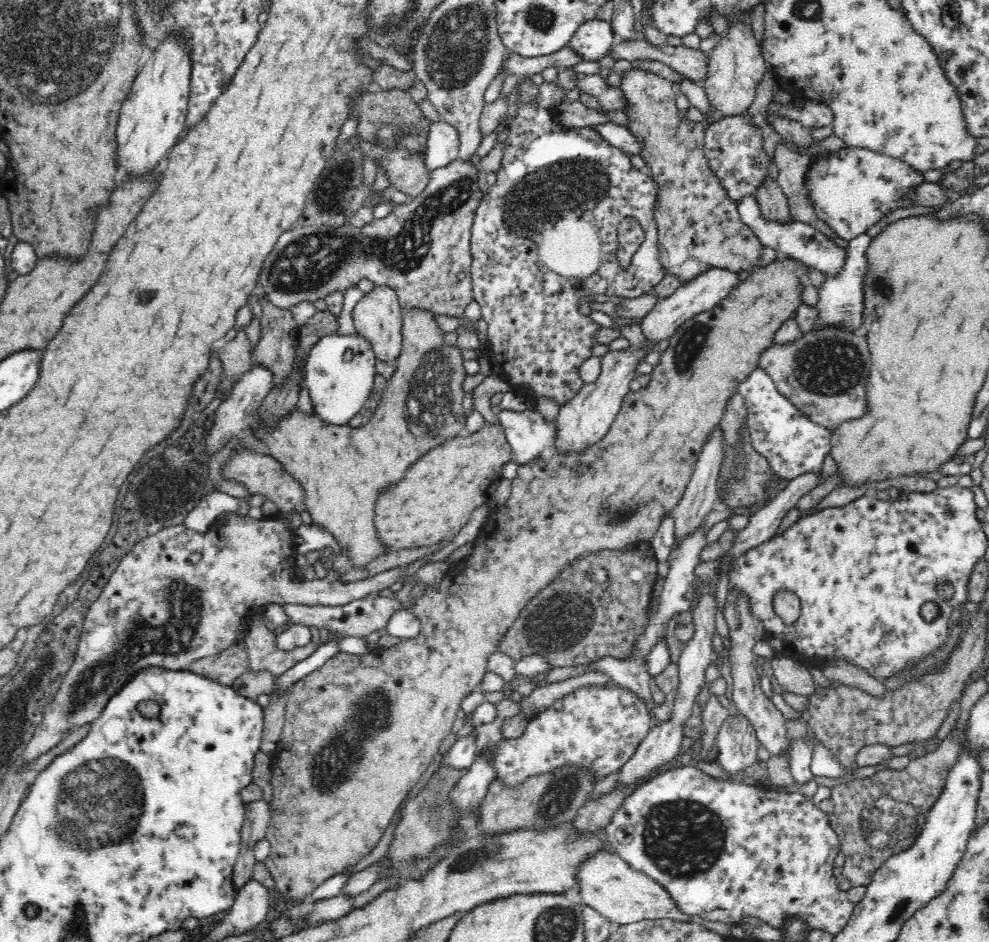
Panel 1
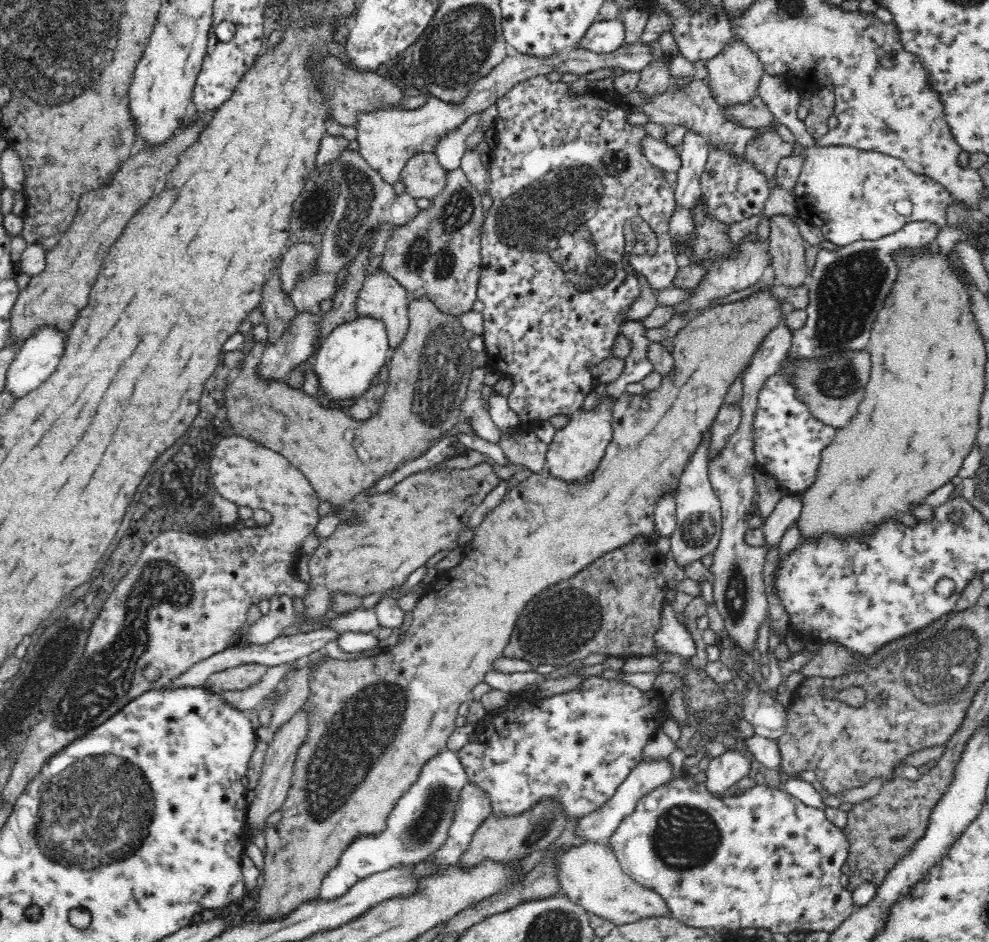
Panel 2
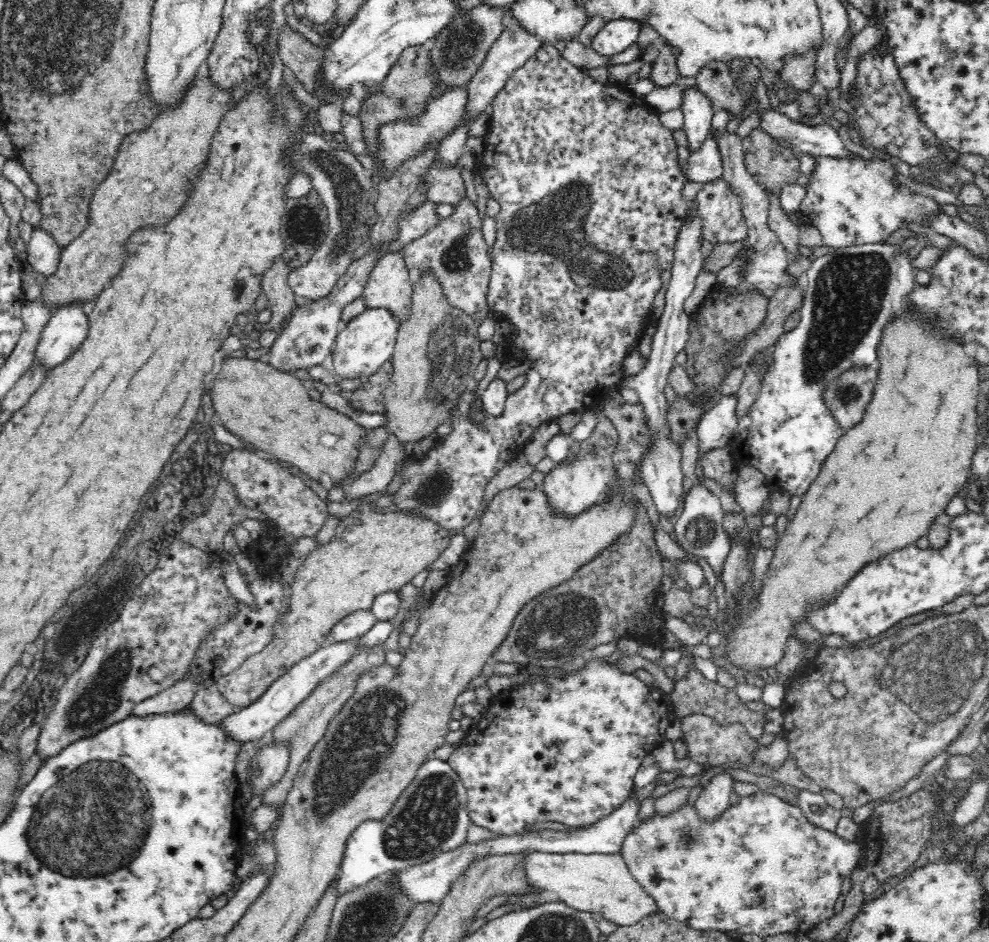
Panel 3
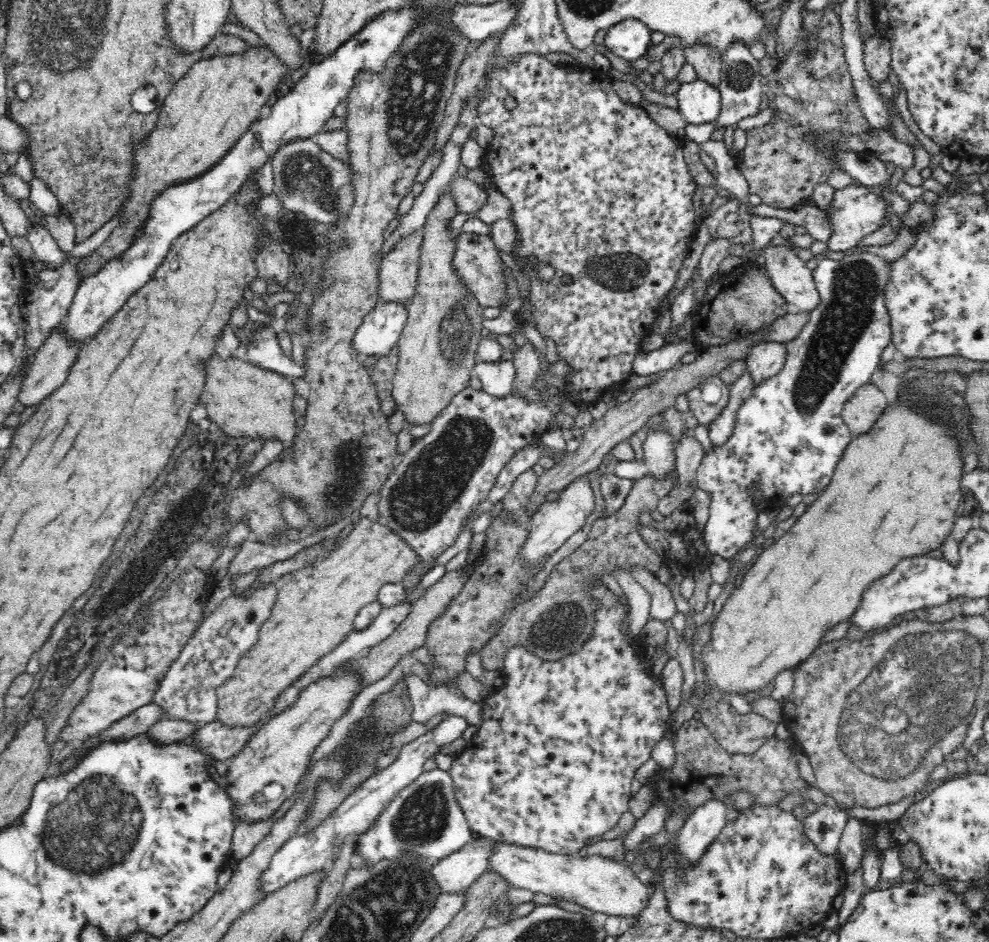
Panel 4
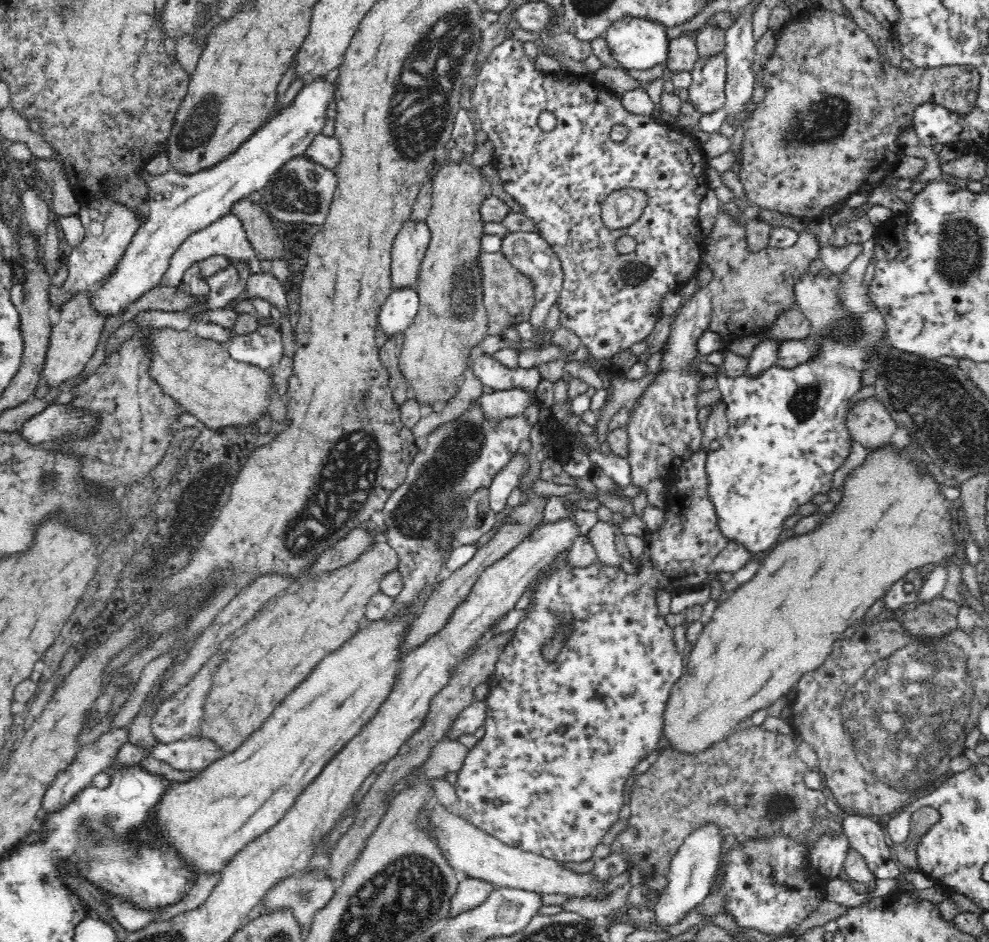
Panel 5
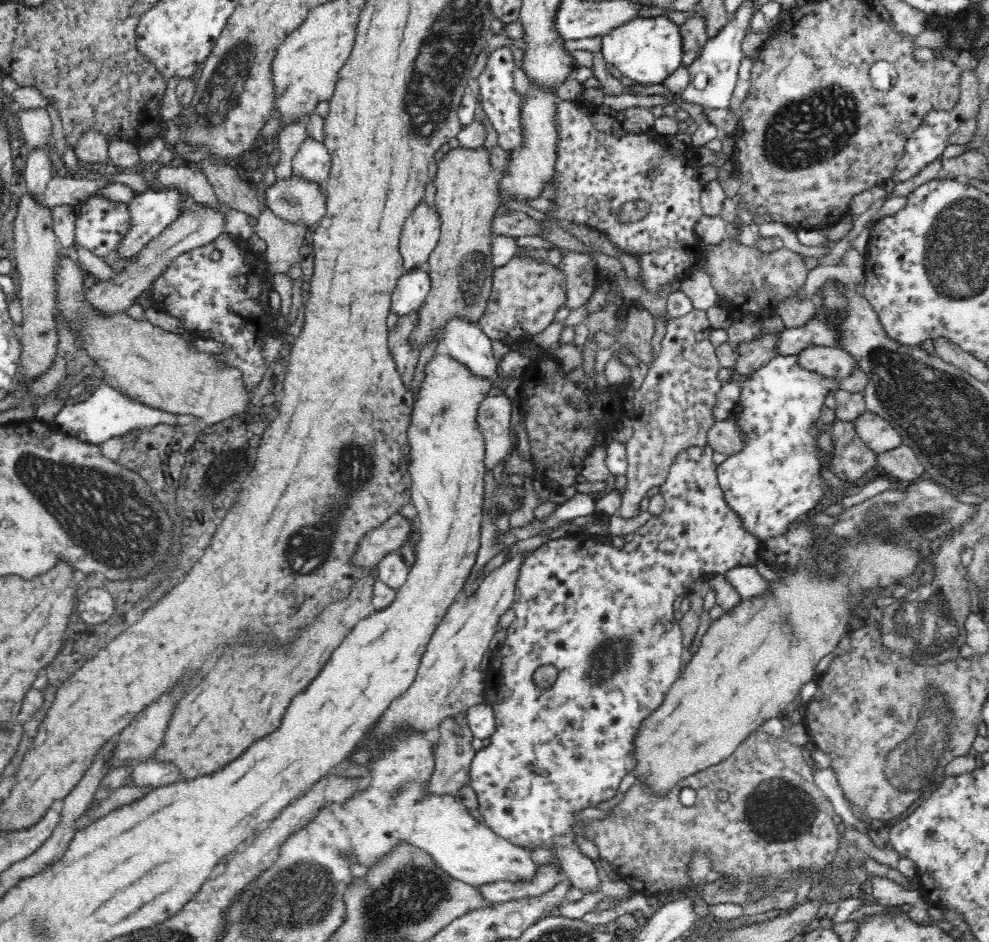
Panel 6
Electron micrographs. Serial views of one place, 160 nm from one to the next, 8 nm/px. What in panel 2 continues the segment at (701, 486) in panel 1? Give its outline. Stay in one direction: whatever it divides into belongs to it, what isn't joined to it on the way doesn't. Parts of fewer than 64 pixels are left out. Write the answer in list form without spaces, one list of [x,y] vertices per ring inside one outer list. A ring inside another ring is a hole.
[[[740,404],[736,408],[729,408],[723,405],[718,412],[716,420],[710,427],[710,440],[707,442],[706,458],[708,465],[720,452],[726,448],[730,436],[736,432],[736,427],[740,422]]]

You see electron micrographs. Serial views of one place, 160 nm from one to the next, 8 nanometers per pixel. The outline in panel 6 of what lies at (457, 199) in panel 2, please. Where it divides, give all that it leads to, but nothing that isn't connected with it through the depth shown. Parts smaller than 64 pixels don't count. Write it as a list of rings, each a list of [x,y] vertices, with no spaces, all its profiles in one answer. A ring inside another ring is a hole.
[[[514,255],[493,270],[491,294],[478,325],[488,338],[514,344],[520,336],[536,334],[554,322],[555,313],[567,301],[566,286],[566,275],[561,268]]]

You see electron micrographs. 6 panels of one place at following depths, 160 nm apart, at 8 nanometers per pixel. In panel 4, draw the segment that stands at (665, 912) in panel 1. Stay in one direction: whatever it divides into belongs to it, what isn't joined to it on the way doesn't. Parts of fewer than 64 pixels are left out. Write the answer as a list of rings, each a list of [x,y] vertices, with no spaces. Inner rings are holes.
[[[498,841],[488,864],[488,868],[490,867],[504,875],[514,887],[530,890],[534,894],[542,892],[552,898],[579,904],[594,913],[623,916],[628,920],[631,918],[636,920],[641,916],[648,906],[653,890],[653,887],[644,885],[636,877],[624,860],[619,861],[600,854],[581,856],[578,853],[574,855],[554,853],[526,846],[511,846],[510,843]]]

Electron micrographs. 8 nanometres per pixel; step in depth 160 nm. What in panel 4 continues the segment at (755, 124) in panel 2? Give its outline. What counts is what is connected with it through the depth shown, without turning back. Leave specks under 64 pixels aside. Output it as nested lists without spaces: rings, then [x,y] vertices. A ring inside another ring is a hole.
[[[685,46],[682,52],[685,62],[695,68],[696,78],[718,89],[723,64],[721,54],[707,46]]]

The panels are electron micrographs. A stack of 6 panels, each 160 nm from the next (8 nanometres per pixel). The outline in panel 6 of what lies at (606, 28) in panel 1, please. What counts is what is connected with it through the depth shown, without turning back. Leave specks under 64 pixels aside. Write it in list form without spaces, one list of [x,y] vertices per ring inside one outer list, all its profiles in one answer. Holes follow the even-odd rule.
[[[636,16],[602,36],[601,51],[606,62],[640,84],[660,84],[681,66],[679,27],[668,16]]]

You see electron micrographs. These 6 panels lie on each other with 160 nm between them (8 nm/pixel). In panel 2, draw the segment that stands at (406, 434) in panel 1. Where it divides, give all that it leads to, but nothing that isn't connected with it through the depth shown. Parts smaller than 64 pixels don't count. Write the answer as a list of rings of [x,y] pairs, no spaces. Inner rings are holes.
[[[426,298],[410,301],[408,316],[409,327],[404,342],[400,348],[390,353],[386,364],[389,374],[385,378],[388,386],[383,402],[380,403],[378,412],[367,421],[356,421],[346,411],[327,406],[319,398],[308,396],[302,389],[290,388],[284,380],[257,378],[255,366],[269,344],[256,339],[254,346],[246,350],[239,375],[224,390],[226,401],[222,414],[226,425],[231,426],[236,435],[256,441],[288,459],[309,480],[317,500],[328,502],[332,506],[330,513],[337,516],[343,524],[362,522],[360,513],[348,509],[357,497],[366,494],[388,472],[394,472],[408,460],[423,455],[430,448],[430,442],[436,442],[463,420],[462,406],[474,368],[474,354],[470,352],[464,338],[465,329],[461,328],[456,316],[445,316]]]

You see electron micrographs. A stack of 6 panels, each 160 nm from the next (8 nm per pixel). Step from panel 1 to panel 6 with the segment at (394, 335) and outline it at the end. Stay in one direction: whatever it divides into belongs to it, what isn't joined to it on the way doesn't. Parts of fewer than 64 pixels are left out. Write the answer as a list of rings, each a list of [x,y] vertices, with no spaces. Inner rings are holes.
[[[424,200],[413,210],[404,222],[399,236],[399,254],[403,272],[410,272],[423,266],[439,241],[440,221],[435,207]]]

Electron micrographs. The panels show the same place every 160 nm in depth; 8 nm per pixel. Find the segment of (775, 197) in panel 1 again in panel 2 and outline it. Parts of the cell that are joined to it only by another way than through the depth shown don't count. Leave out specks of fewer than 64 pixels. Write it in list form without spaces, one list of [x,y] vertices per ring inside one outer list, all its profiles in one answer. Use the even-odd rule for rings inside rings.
[[[776,214],[768,218],[768,228],[767,253],[778,283],[793,288],[804,284],[810,276],[804,262],[806,242],[795,219],[788,214]]]

